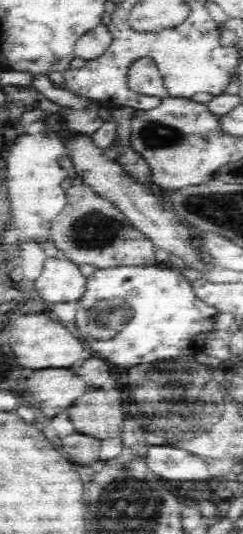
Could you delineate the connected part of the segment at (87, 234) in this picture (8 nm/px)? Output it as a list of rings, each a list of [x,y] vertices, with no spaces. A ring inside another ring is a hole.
[[[67,184],[65,192],[65,208],[55,217],[51,229],[51,241],[63,257],[76,265],[88,263],[99,269],[158,265],[154,245],[132,225],[115,203],[104,199],[85,184]]]

